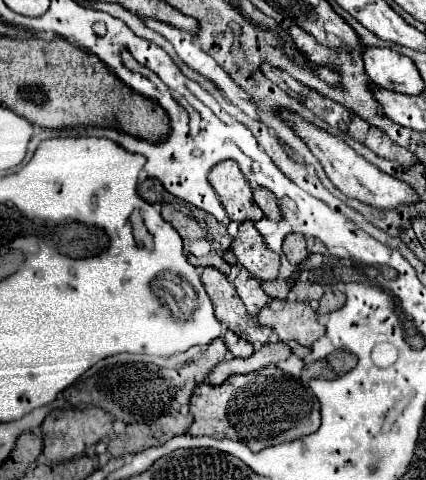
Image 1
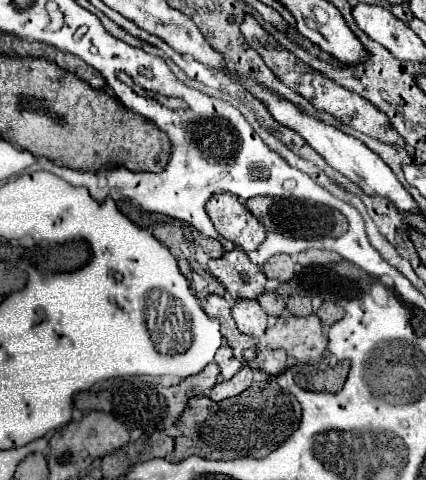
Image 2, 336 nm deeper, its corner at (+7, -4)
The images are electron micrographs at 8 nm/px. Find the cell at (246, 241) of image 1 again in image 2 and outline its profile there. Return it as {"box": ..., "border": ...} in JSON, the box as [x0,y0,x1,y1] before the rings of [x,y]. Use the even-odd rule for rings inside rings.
{"box":[208,248,266,300],"border":[[[240,248],[226,252],[222,258],[210,260],[208,270],[226,286],[234,300],[258,298],[264,292],[266,274],[260,270],[260,266],[252,264],[248,254]]]}

